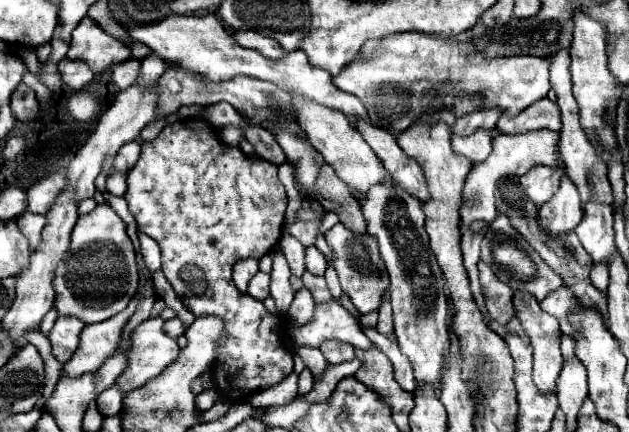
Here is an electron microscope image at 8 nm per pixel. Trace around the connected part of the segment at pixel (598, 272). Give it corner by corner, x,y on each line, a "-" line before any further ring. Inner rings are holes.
604,261
604,263
596,263
594,267
592,267
592,283
594,283
594,287
596,289
600,289
602,293
606,293
606,289
608,289
608,267
606,267
608,263

